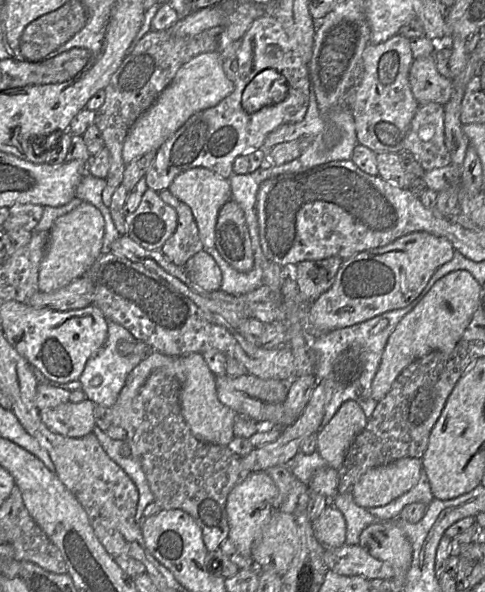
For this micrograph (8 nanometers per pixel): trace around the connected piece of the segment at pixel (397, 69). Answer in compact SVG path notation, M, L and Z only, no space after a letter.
M396 34L385 42L369 43L363 52L363 73L352 93L351 113L358 144L377 154L404 151L406 134L419 106L409 84L409 71L414 61L410 42Z

